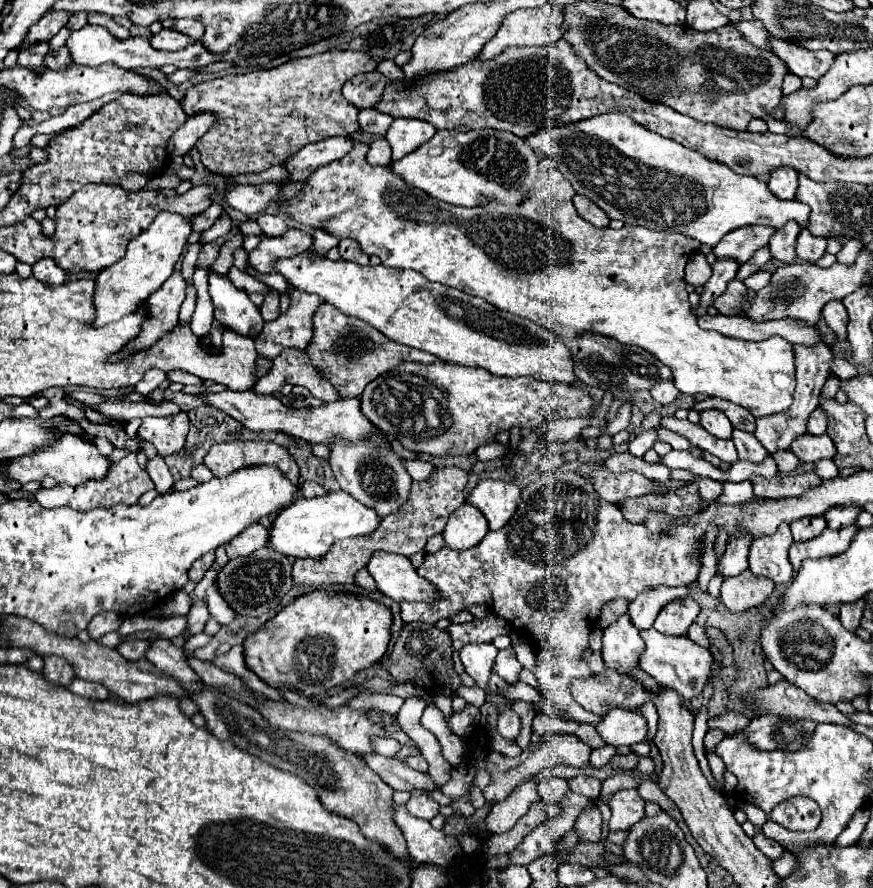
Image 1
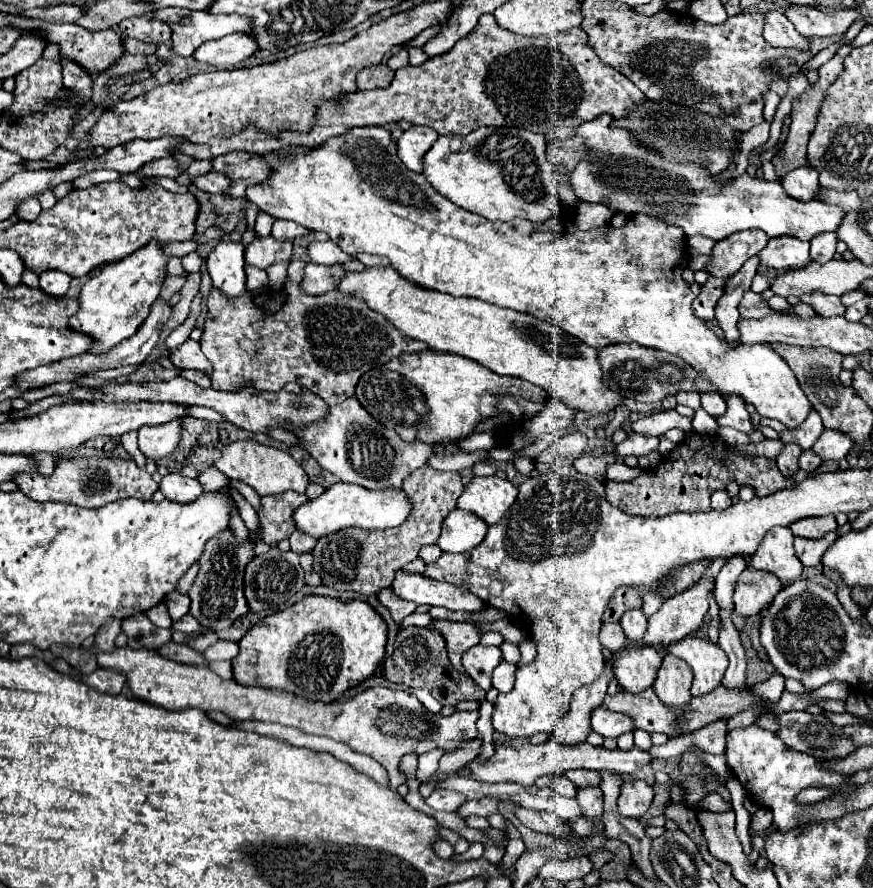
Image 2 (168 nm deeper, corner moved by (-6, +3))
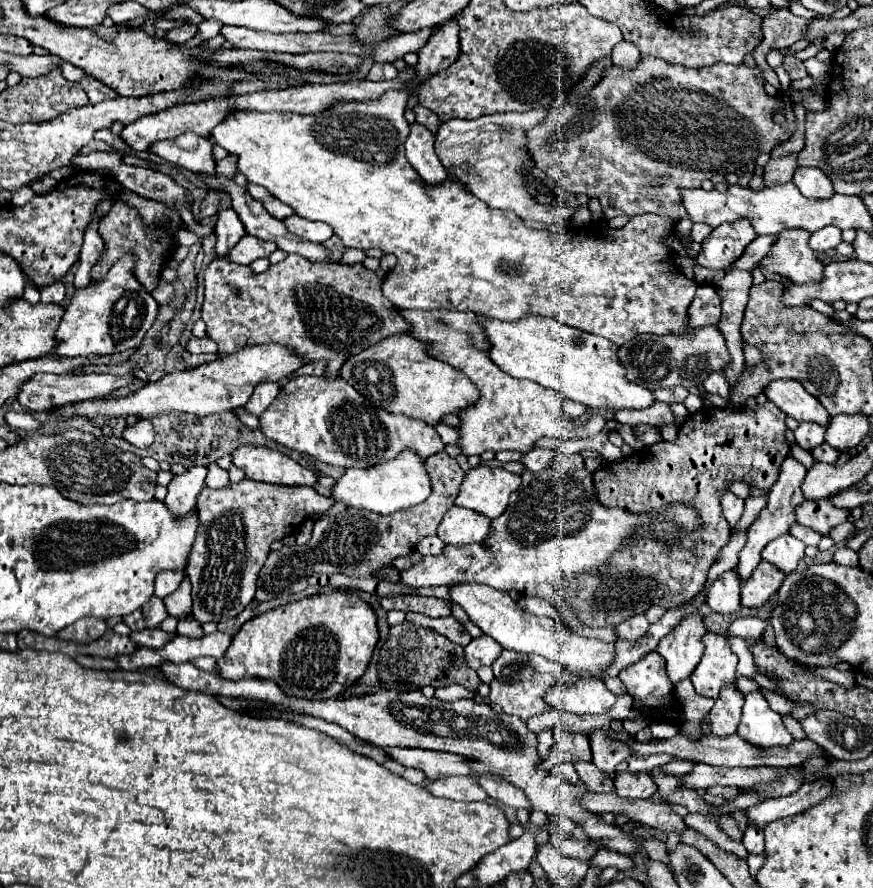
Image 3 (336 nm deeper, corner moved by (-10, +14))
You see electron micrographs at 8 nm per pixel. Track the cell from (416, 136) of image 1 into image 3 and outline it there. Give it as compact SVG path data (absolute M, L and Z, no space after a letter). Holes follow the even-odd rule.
M418 122L410 124L410 134L406 140L406 158L426 184L438 184L448 178L444 166L434 152L434 134Z

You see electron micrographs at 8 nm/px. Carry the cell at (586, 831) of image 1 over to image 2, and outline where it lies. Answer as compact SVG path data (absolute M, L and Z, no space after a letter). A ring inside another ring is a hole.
M580 787L576 793L576 801L580 803L580 807L588 819L602 817L602 791L600 791L600 787Z

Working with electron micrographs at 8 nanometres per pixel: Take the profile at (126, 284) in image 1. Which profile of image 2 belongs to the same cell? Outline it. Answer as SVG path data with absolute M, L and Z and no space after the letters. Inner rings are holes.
M152 241L128 257L116 263L108 263L104 269L90 277L90 281L82 287L78 297L80 309L68 321L68 327L72 331L92 337L94 343L88 353L106 353L108 349L112 349L114 345L132 337L138 331L160 293L162 281L166 277L166 263L168 257L162 253L162 247L156 241Z

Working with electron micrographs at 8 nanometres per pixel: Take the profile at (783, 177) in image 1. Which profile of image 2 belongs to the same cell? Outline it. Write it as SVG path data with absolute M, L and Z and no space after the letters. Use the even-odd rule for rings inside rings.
M800 167L790 171L782 179L786 193L798 201L814 201L818 197L818 173L812 167Z

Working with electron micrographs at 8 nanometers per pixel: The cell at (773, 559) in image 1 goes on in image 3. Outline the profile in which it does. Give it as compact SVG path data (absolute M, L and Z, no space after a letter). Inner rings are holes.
M782 534L780 538L766 544L766 548L762 550L762 558L774 564L784 574L790 574L804 558L804 544L792 534Z

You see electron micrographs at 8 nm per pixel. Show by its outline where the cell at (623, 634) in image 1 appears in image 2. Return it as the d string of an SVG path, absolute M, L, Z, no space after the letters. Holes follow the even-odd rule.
M626 643L626 649L620 649L614 661L614 673L618 683L628 693L640 693L648 687L652 687L656 679L656 671L662 663L662 657L654 647L628 647L632 643Z

